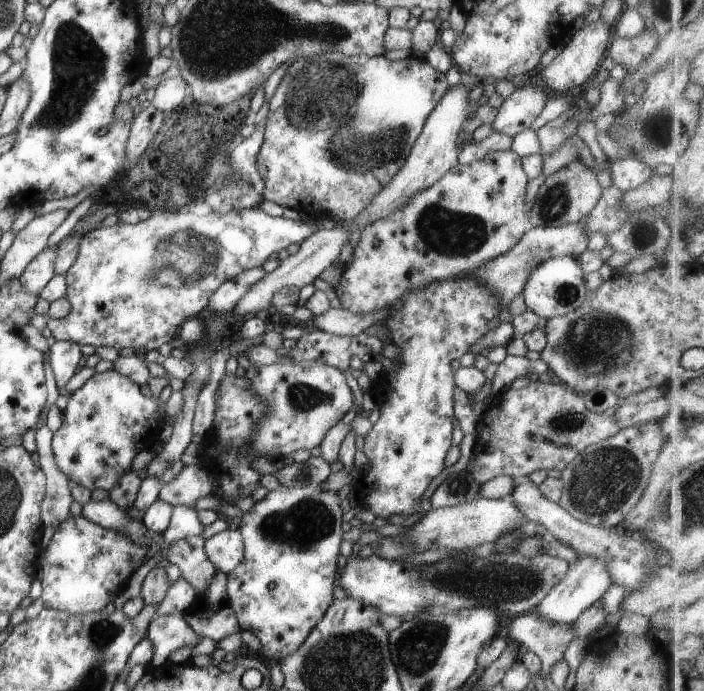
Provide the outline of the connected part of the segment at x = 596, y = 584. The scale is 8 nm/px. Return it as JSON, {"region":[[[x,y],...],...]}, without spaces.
{"region":[[[581,555],[571,562],[563,578],[531,610],[538,614],[538,619],[554,623],[573,623],[574,620],[611,586],[612,580],[605,561],[593,555]]]}

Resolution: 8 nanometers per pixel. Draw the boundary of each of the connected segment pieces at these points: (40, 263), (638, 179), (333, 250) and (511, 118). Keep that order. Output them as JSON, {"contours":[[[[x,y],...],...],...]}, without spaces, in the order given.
{"contours":[[[[47,245],[36,254],[23,272],[18,276],[21,286],[26,293],[37,295],[54,275],[54,260],[57,256],[57,245]]],[[[633,157],[613,158],[609,163],[611,184],[621,192],[634,189],[654,173],[643,161]]],[[[332,228],[329,230],[315,231],[307,238],[304,238],[299,246],[293,248],[281,264],[272,272],[267,273],[261,280],[258,280],[251,289],[248,290],[234,306],[234,315],[245,315],[248,312],[266,312],[270,305],[271,295],[284,286],[295,286],[300,289],[302,286],[312,283],[320,272],[323,272],[330,264],[336,264],[339,250],[343,244],[347,243],[348,228]]],[[[539,86],[520,87],[510,94],[498,108],[490,124],[495,132],[513,136],[530,126],[531,121],[543,110],[547,94]]]]}

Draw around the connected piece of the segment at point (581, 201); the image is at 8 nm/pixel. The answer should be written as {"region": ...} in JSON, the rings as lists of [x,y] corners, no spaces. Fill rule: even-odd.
{"region":[[[573,160],[545,177],[527,212],[529,220],[533,227],[558,227],[577,222],[589,214],[599,200],[601,191],[595,175],[581,163]]]}

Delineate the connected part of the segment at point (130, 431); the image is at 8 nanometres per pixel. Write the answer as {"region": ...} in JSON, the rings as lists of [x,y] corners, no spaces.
{"region":[[[113,369],[93,373],[83,386],[68,395],[67,404],[62,410],[62,424],[52,434],[50,445],[57,468],[69,481],[84,486],[90,492],[93,489],[108,491],[123,473],[131,471],[131,460],[138,452],[153,448],[164,424],[158,411],[158,396],[167,384],[170,382],[161,376],[149,375],[143,384],[137,384]]]}

